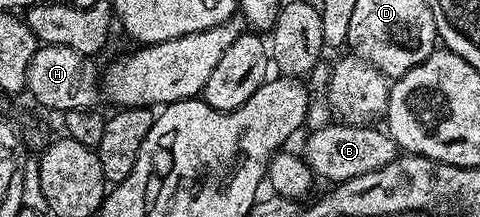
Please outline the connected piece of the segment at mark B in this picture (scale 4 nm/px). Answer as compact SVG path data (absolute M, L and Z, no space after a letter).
M324 125L308 134L310 139L306 142L304 159L319 179L327 178L330 184L352 180L356 176L376 172L376 168L384 168L384 164L392 164L392 160L399 157L400 151L394 139L385 129L377 130L377 125L334 125Z

